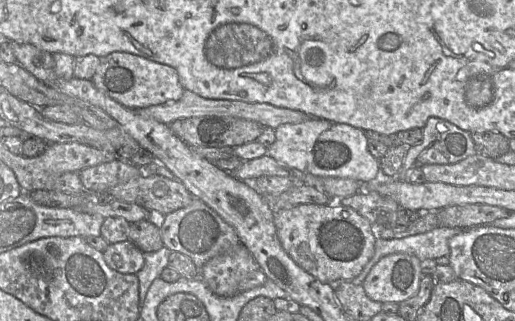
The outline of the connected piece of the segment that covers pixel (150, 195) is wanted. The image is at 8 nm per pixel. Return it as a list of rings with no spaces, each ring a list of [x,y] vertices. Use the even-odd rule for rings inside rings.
[[[141,175],[108,190],[115,200],[135,203],[163,215],[188,206],[193,196],[180,181],[163,176]]]

